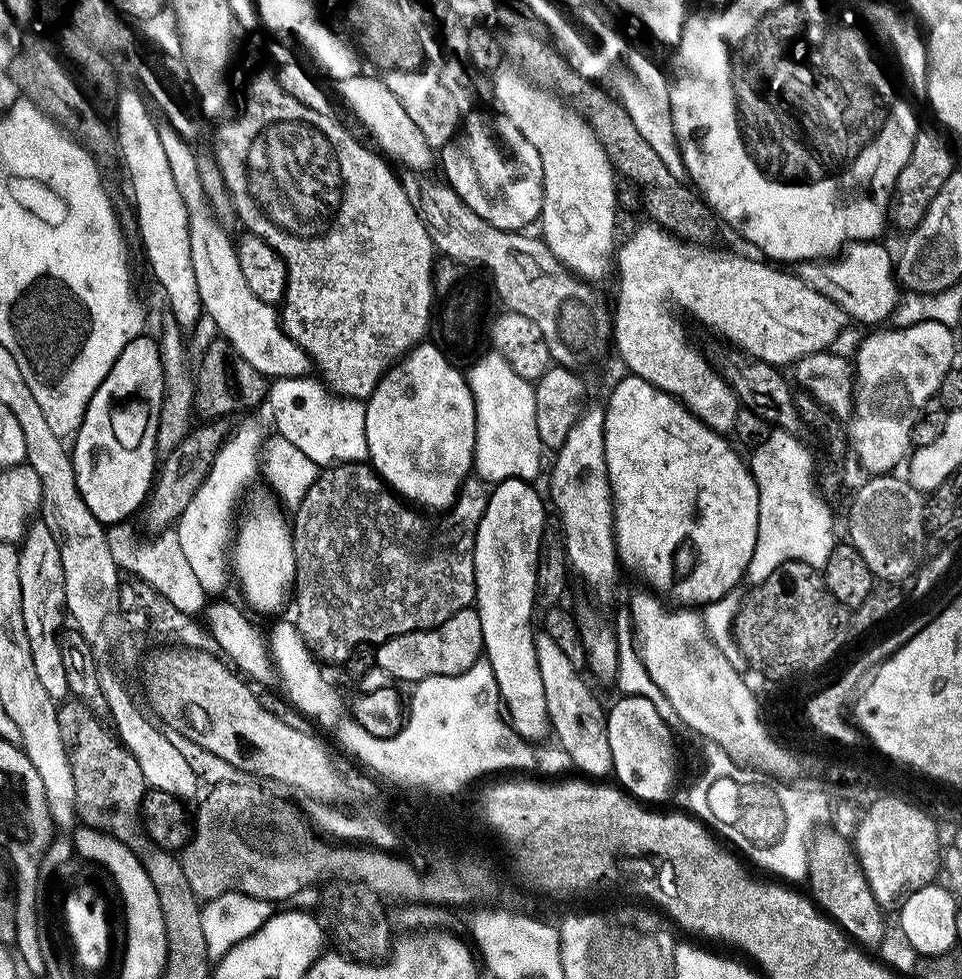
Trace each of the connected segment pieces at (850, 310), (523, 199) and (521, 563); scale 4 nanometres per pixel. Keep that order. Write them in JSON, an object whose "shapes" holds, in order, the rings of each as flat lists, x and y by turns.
{"shapes":[[[853,240,844,245,835,253,834,258,817,258,799,265,798,275,806,286,810,286,818,294,822,294,828,300,833,300,839,308,844,311,845,317,857,320,860,324,872,324,868,326,876,326,880,319,887,317,898,303,898,295,896,296,896,288,898,289,898,281,894,271,893,253,888,253,886,249,880,245,880,242,865,242,862,240]],[[474,112,469,117,465,117,463,126,457,131,455,136,452,137,450,142,444,144,444,147,439,151,438,160,442,162,443,177,448,186,453,188,459,197,479,217,486,219,486,222,490,222,496,229,506,230,507,232,523,231,527,229,527,225,532,222,535,223,539,217,542,206,542,162,539,161,538,150,534,149,534,146,530,143,526,136,522,134,521,130,517,128,516,124,508,116,494,112,494,114,486,114,484,112]],[[510,478,495,485,489,491,488,505,478,522,474,542,474,607,482,622,483,655,494,674,494,682,500,691,500,702,512,731,527,742,537,742,550,736,546,694,542,694,542,674,538,674,534,644,528,641,525,634,531,623,530,612,537,607,536,570,542,555,540,543,544,540,544,504,546,508,545,497,541,493,540,497,532,487,529,481,518,478]]]}

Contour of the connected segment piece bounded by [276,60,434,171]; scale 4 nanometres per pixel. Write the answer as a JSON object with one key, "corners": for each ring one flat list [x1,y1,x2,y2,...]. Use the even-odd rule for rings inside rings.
{"corners":[[295,60,292,63,281,65,277,71,277,80,287,93,297,98,303,105,310,106,311,109,318,110,319,113,327,116,337,115,340,113,338,110,344,114,350,114,357,124,366,133,370,134,371,138,382,148,380,150,389,159,402,161,403,167,411,171,427,171,431,169,432,160,434,164,434,149,426,142,426,138,423,137,418,126,410,118,406,108,402,106,401,100,390,90,387,81,383,77,376,78,367,76,367,74,361,74,352,76,350,79,335,80,327,74,318,73,313,67,309,66,309,68,306,68,300,64,299,61]]}

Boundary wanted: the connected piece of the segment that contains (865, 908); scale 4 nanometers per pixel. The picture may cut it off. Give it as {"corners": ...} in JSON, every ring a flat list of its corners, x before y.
{"corners":[[816,834,811,837,808,845,806,880,807,883,812,883,813,893,811,892,811,895,814,897,815,903,835,921,845,936,865,949,876,950,879,949,884,938,886,926,884,922,880,922,882,912,872,898,872,891,867,887,853,864,849,841,847,844,840,836]]}

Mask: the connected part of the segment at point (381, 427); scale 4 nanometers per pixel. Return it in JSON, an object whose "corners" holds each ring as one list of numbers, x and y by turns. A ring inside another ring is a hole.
{"corners":[[421,342,415,348,411,348,405,356,401,356,387,374,380,379,378,386,372,391,365,403,365,434,366,446,368,447,368,457,372,469,380,475,381,480,396,493,397,496,405,501,411,502,417,509,428,510,424,508,433,508,436,514,443,513,456,503,456,496,460,492,460,486,465,480,469,479,470,473,474,468,476,459,476,407,472,391,468,385,465,373,459,372,452,364,453,361,441,350,434,342]]}

